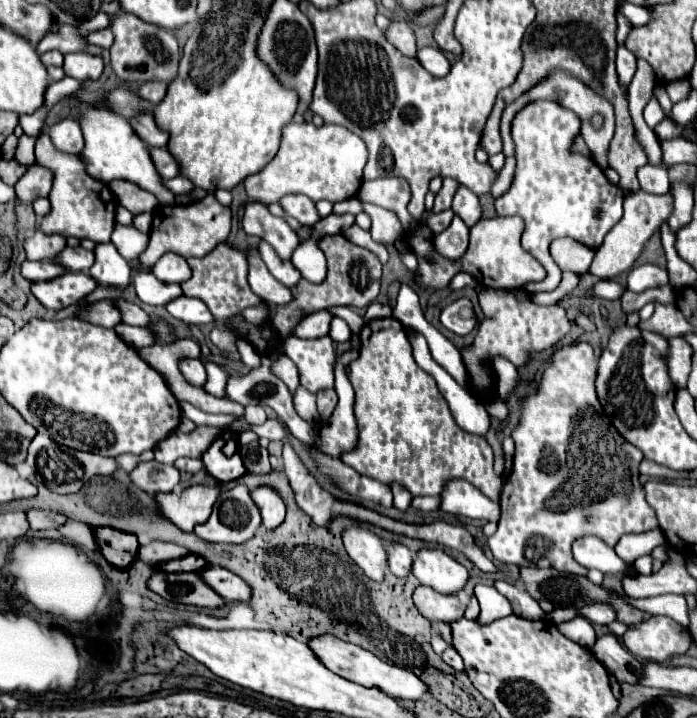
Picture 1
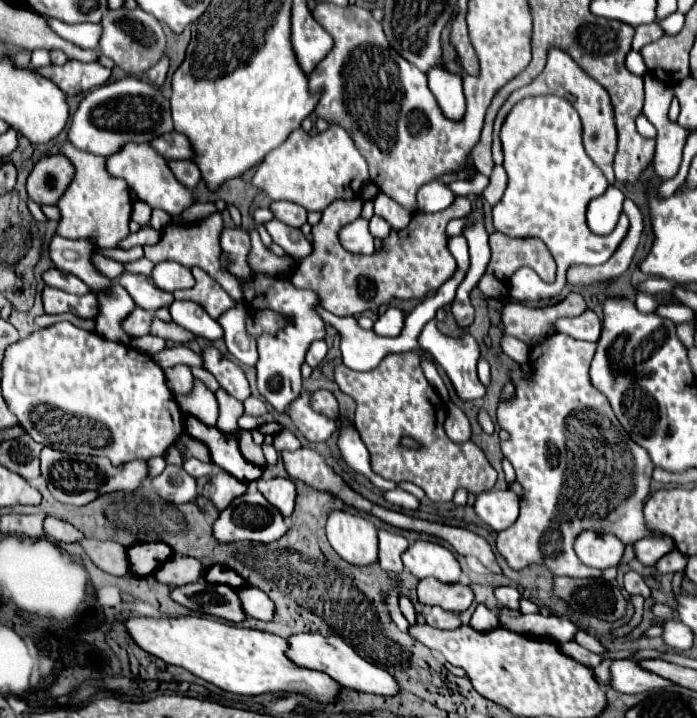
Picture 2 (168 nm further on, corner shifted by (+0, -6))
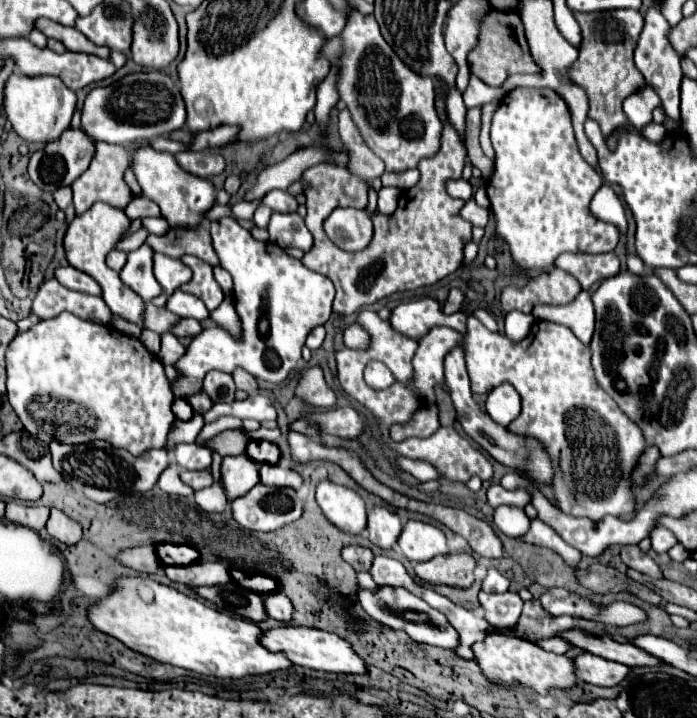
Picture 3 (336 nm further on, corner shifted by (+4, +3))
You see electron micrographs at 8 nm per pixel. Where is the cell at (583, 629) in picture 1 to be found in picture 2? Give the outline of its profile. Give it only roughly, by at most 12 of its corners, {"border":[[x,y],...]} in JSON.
{"border":[[494,609],[500,627],[564,643],[576,625],[563,617]]}

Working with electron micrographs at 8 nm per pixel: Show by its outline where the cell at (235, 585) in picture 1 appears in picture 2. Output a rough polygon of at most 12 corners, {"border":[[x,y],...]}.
{"border":[[244,585],[238,593],[248,617],[270,621],[274,603],[260,589]]}

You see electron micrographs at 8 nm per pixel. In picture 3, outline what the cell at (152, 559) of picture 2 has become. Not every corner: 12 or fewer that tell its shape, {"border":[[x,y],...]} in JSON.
{"border":[[158,544],[164,566],[190,566],[200,552],[184,544]]}

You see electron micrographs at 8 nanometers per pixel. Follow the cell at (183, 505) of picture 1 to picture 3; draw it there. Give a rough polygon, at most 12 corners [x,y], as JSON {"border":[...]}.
{"border":[[248,454],[226,456],[222,482],[228,500],[260,482]]}

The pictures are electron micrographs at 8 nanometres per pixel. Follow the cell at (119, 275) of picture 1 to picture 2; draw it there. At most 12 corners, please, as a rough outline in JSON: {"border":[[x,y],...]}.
{"border":[[118,283],[96,293],[96,333],[118,343],[130,335],[120,319],[136,305]]}

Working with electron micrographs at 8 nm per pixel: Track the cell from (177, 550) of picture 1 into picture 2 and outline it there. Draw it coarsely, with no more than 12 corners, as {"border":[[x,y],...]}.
{"border":[[172,555],[152,575],[160,583],[194,583],[204,567],[194,557]]}

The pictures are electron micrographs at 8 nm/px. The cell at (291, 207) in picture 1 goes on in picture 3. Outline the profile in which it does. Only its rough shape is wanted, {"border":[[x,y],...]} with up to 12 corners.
{"border":[[272,190],[262,204],[274,212],[296,212],[298,202],[284,190]]}

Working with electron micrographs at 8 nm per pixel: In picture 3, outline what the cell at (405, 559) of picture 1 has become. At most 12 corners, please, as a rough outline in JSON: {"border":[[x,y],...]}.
{"border":[[384,506],[368,512],[370,542],[392,550],[402,522]]}

